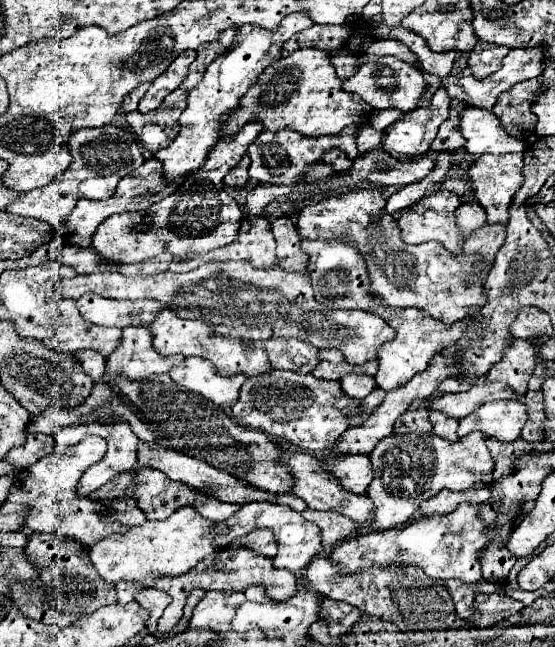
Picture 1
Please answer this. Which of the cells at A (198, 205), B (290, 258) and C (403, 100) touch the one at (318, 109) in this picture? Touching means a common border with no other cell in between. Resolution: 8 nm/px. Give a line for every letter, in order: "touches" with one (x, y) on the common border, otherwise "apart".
A: touches (244, 124)
B: apart
C: touches (356, 94)

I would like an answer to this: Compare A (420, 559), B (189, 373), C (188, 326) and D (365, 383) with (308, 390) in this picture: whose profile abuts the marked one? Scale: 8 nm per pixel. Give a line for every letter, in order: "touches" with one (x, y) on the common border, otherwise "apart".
A: apart
B: touches (238, 395)
C: touches (259, 374)
D: touches (340, 386)

